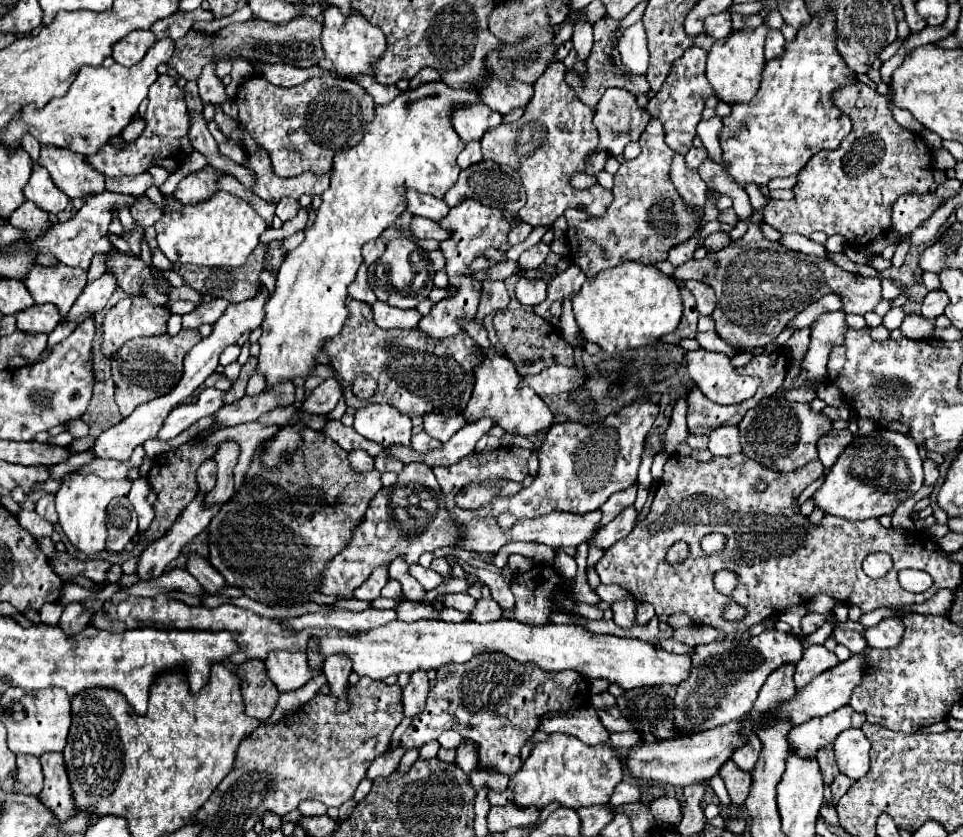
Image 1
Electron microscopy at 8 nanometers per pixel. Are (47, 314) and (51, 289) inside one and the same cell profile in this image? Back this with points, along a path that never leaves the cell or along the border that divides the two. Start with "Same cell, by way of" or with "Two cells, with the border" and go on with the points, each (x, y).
Two cells, with the border (35, 304), (52, 304), (53, 306), (56, 306), (57, 310), (60, 312), (61, 315), (61, 322)

